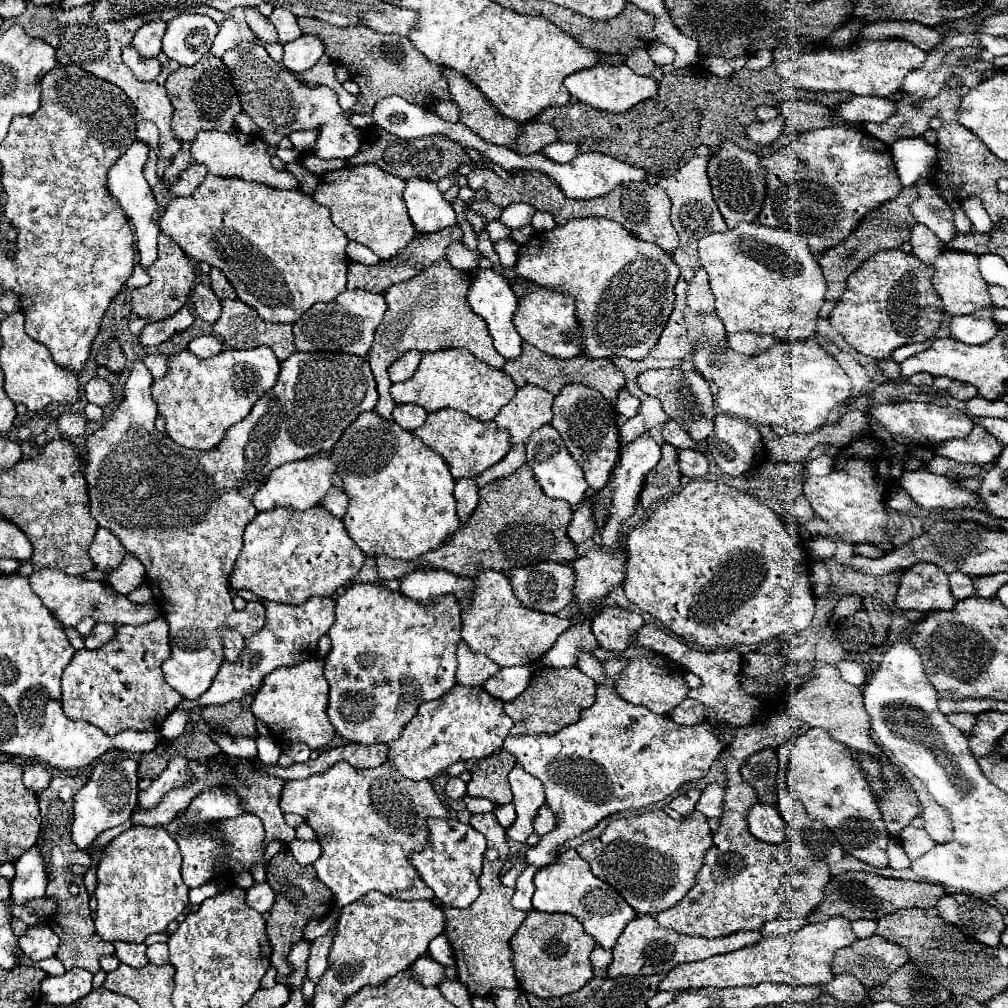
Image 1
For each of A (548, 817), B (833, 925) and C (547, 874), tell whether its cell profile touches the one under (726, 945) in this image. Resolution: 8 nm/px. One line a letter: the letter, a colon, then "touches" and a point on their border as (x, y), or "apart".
A: apart
B: touches (714, 955)
C: touches (623, 930)

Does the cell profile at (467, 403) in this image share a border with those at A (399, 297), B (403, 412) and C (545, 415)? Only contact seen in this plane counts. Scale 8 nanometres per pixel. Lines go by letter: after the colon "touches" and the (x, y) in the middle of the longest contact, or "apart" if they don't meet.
A: touches (470, 352)
B: touches (414, 403)
C: touches (506, 403)

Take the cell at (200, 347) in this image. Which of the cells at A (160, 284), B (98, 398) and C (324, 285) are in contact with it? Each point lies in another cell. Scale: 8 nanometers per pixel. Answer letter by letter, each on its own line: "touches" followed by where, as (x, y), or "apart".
A: apart
B: apart
C: apart

